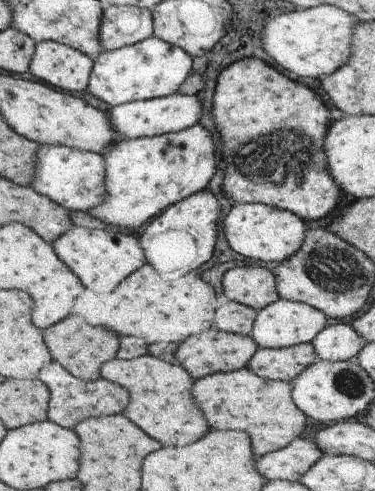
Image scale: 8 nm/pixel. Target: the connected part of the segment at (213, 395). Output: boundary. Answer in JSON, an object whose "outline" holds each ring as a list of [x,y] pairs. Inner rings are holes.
{"outline":[[[246,366],[196,379],[192,394],[210,429],[246,431],[251,438],[253,453],[259,458],[288,446],[306,428],[308,418],[294,404],[292,389],[292,382],[260,378]]]}

